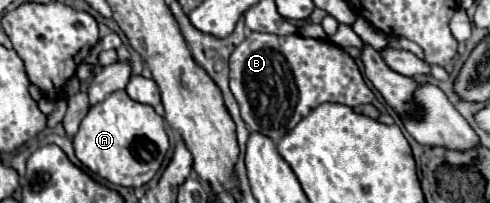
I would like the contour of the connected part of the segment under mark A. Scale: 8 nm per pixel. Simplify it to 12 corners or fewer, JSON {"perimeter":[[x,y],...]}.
{"perimeter":[[117,91],[89,109],[77,159],[143,187],[169,151],[163,117]]}

